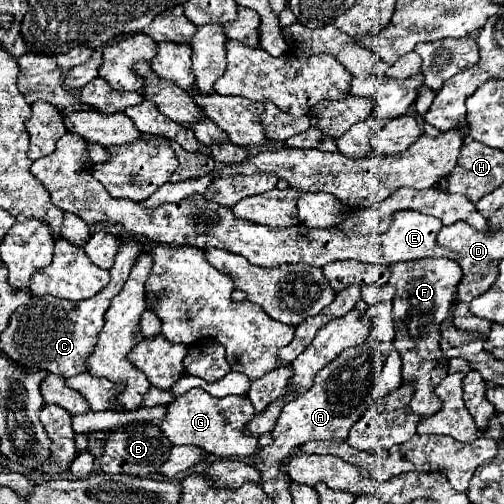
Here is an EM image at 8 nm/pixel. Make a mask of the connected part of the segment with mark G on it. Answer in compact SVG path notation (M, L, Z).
M189 389L185 395L177 397L175 403L171 403L167 407L167 417L161 421L159 429L165 433L165 437L173 445L195 445L217 457L249 457L257 451L257 439L247 437L243 433L251 415L253 415L253 405L245 395L229 395L229 397L217 399L217 397L211 397L209 393L205 393L203 389Z

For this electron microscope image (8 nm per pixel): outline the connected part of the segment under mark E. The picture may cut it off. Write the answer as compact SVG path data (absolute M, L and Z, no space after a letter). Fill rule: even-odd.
M65 133L57 141L55 153L33 161L31 173L49 191L53 205L57 205L63 211L79 215L89 225L97 221L123 223L123 227L129 233L143 235L155 243L195 245L199 249L217 247L223 251L243 255L249 263L257 267L277 267L277 265L299 263L299 261L311 267L325 267L327 263L341 261L341 259L353 259L359 263L379 263L379 265L391 265L397 261L413 261L413 259L427 259L427 257L455 259L451 251L441 249L435 243L437 233L443 227L441 219L423 215L419 211L393 213L389 231L381 235L343 233L339 227L309 229L301 223L285 229L271 229L267 225L237 219L231 209L207 201L203 199L203 195L191 195L191 199L183 199L179 203L169 203L155 211L147 211L139 207L139 203L135 201L111 197L101 187L101 183L91 175L91 165L89 163L85 165L85 141L77 133Z

